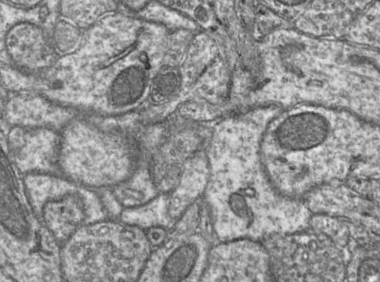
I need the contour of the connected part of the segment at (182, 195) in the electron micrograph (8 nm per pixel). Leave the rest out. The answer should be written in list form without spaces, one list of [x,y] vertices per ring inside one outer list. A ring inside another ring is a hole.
[[[204,148],[186,159],[179,181],[170,193],[168,213],[172,219],[178,220],[190,204],[202,198],[209,175],[209,162]]]

